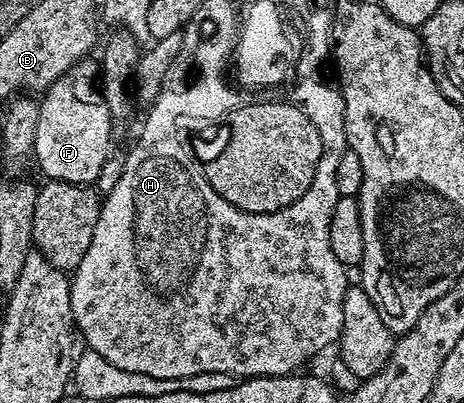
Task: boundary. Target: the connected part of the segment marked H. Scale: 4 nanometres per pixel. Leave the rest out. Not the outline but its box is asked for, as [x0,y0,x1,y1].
[70,97,350,381]

